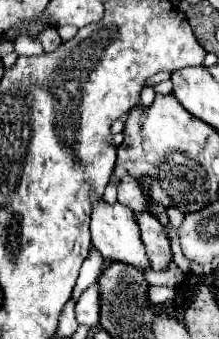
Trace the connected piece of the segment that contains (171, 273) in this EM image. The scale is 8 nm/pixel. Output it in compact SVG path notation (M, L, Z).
M171 261L168 269L162 272L153 272L147 270L144 272L145 280L151 286L168 286L168 287L177 287L185 279L185 274L181 269L178 268L177 264L174 261Z

